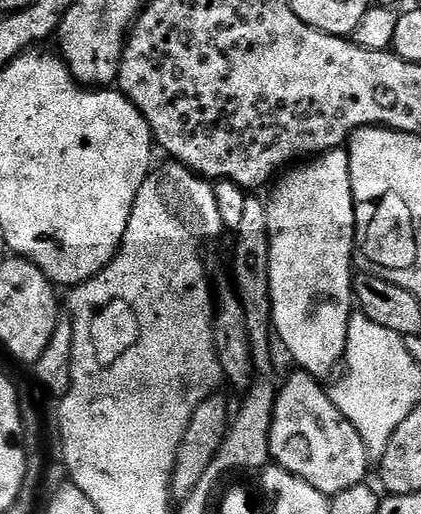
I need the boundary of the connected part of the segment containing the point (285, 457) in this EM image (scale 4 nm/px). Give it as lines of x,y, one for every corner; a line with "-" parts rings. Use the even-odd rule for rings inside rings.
296,369
284,380
283,386
278,387
275,395
275,411
273,412
273,424
271,425
271,456
274,465
293,472
305,484
313,484
317,492
325,495
333,495
337,492
345,492
345,488
353,488
357,484
367,482
367,449
353,424
337,408
334,397
323,391
324,383
306,370

